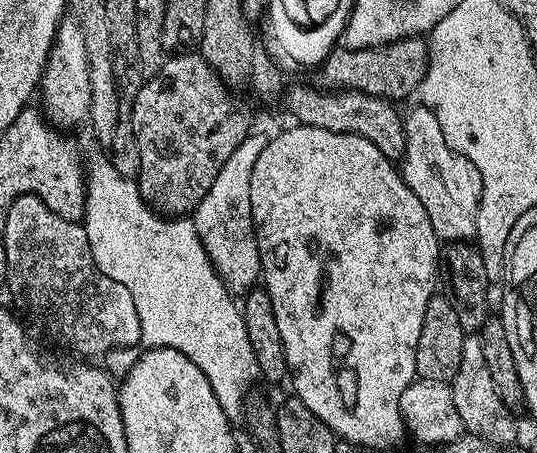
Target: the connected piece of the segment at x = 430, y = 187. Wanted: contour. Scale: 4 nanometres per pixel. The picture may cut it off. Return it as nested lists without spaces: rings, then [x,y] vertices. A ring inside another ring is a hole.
[[[415,107],[404,119],[406,153],[400,163],[402,180],[420,197],[439,240],[473,240],[477,233],[478,203],[482,200],[482,175],[472,161],[455,153],[448,141],[444,141],[444,129],[440,129],[434,112],[429,107]]]

